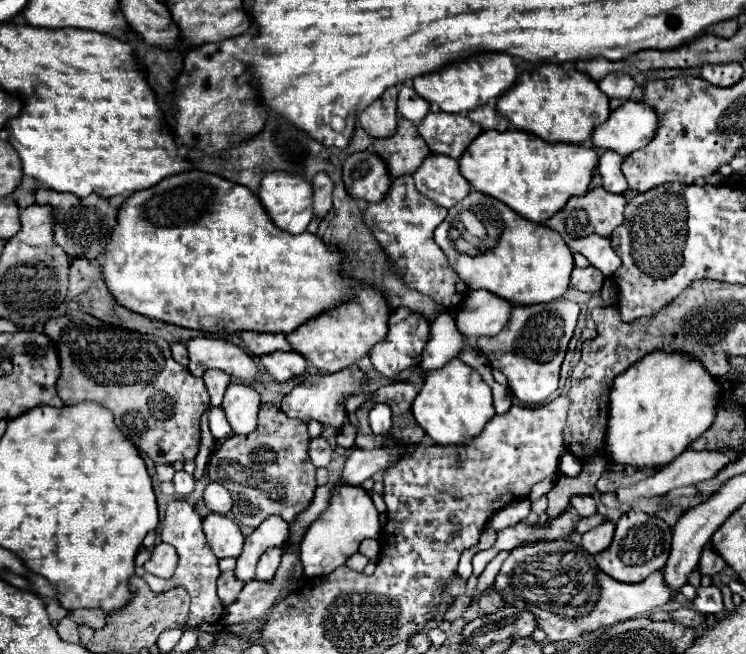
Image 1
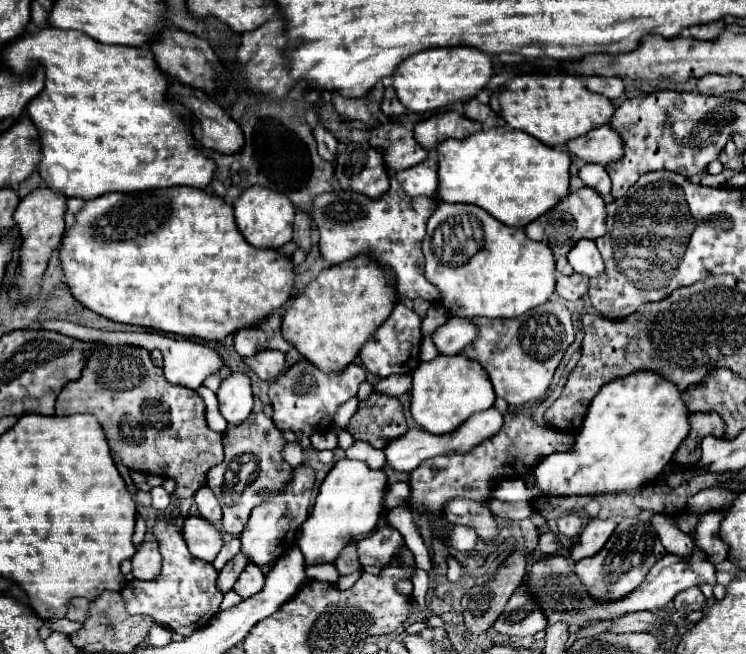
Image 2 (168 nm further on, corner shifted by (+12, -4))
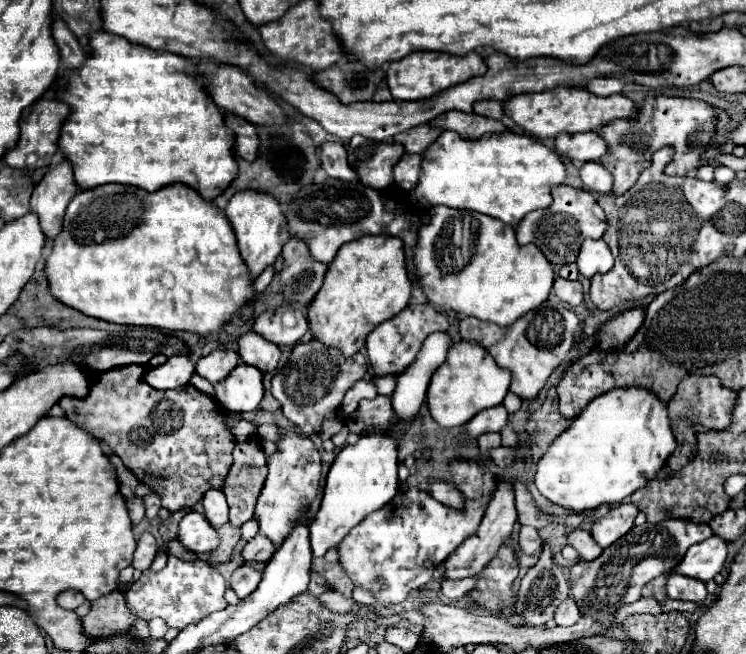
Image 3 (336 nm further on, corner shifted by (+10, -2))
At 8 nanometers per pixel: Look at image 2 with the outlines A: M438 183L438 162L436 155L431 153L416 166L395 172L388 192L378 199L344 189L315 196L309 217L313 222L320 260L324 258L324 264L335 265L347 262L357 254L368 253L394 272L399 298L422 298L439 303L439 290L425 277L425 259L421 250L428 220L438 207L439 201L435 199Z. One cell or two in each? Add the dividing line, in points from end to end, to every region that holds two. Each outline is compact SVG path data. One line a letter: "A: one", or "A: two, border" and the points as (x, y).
A: two, border (393, 175), (403, 191), (410, 196), (434, 197)

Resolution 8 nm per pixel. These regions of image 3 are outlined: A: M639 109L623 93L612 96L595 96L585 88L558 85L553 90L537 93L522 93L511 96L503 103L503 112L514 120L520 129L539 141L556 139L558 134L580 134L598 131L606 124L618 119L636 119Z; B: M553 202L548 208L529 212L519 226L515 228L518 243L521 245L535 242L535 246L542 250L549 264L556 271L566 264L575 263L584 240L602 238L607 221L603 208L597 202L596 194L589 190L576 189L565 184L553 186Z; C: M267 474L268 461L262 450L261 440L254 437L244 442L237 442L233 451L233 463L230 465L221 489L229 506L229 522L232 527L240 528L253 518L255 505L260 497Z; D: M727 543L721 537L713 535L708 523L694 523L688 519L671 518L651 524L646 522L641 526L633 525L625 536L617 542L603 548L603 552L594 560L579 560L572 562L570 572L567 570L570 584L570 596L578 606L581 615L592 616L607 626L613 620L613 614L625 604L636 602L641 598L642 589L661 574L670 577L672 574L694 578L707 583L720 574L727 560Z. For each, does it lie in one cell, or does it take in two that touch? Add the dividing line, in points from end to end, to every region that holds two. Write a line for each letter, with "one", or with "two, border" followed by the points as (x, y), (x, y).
A: one
B: one
C: one
D: two, border (712, 535), (694, 543), (667, 575)

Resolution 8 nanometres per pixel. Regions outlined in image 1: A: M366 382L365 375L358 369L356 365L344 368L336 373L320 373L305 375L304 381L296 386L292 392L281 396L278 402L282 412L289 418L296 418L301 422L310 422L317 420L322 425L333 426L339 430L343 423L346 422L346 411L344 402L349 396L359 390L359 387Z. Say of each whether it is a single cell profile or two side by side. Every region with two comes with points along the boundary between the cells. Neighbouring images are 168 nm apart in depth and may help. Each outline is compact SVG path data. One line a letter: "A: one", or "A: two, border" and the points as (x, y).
A: one

